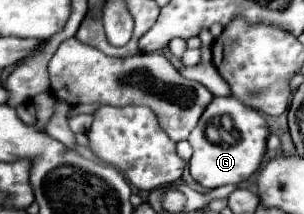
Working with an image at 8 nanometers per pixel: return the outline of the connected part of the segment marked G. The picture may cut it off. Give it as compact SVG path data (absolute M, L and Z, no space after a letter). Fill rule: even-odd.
M215 97L189 135L193 147L193 157L189 161L191 177L207 189L247 181L263 163L267 137L269 127L261 113L243 105L235 97Z

